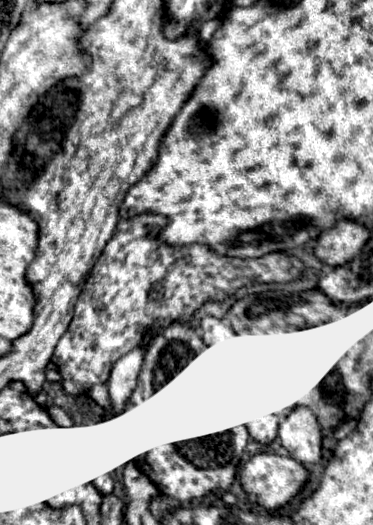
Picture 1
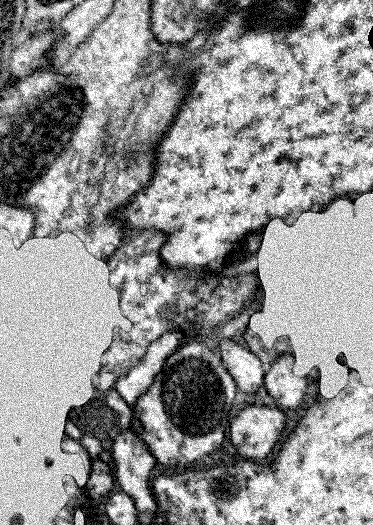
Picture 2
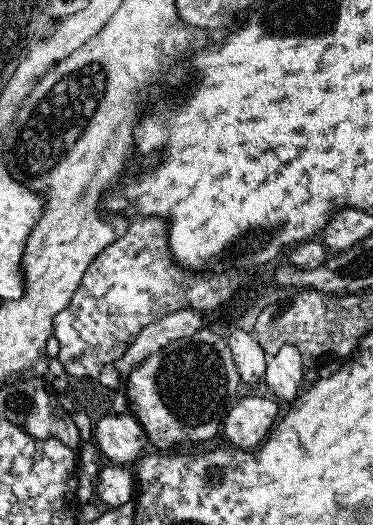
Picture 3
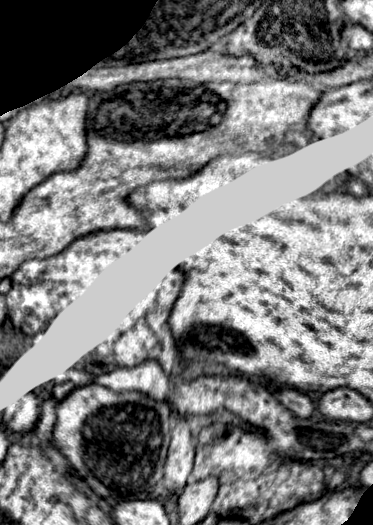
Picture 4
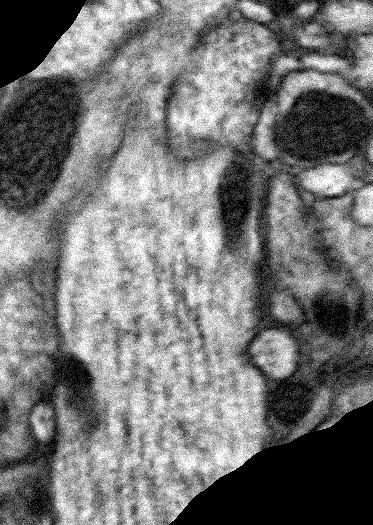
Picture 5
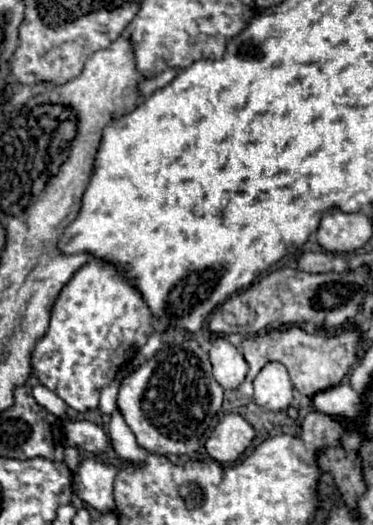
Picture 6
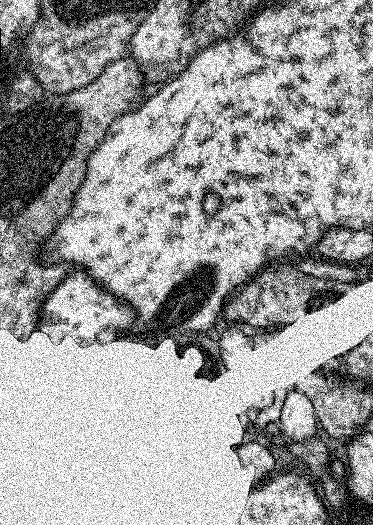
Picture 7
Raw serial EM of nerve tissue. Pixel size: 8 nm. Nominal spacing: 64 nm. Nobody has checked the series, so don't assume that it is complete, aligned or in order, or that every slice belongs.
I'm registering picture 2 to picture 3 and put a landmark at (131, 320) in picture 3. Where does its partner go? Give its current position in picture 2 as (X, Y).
(132, 339)

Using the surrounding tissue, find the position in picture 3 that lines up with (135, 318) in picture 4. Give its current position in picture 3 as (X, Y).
(128, 289)

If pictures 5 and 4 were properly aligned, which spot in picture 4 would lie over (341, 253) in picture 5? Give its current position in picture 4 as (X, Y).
(245, 450)

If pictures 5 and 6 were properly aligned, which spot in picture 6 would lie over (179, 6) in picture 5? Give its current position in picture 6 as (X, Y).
(5, 337)

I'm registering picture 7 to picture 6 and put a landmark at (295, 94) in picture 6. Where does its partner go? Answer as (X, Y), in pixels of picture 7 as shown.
(298, 94)

